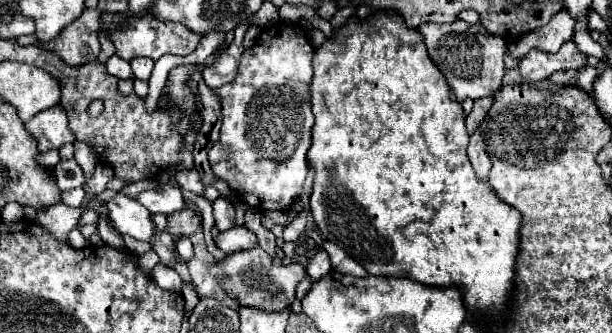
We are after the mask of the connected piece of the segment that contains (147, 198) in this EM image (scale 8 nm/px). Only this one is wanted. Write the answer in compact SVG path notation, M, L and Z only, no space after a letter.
M163 185L153 191L143 191L137 195L137 201L141 201L141 205L145 205L151 213L165 213L165 215L171 215L185 207L181 189L171 185Z

